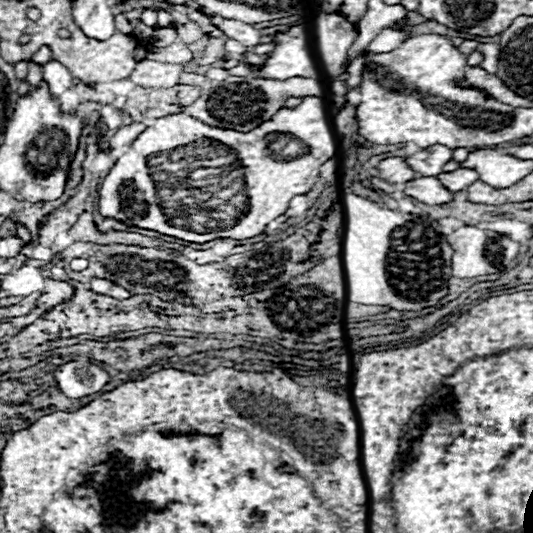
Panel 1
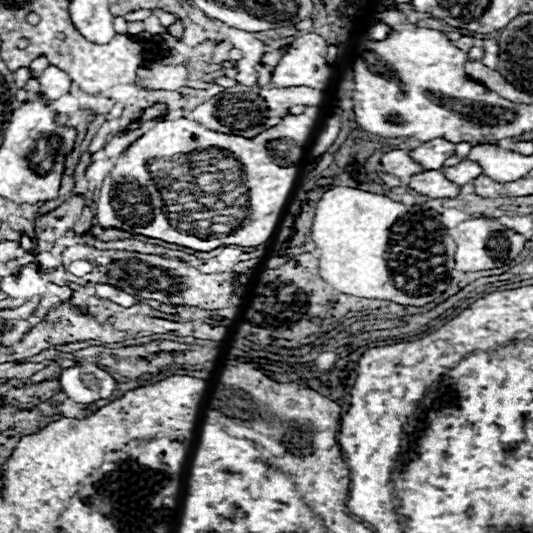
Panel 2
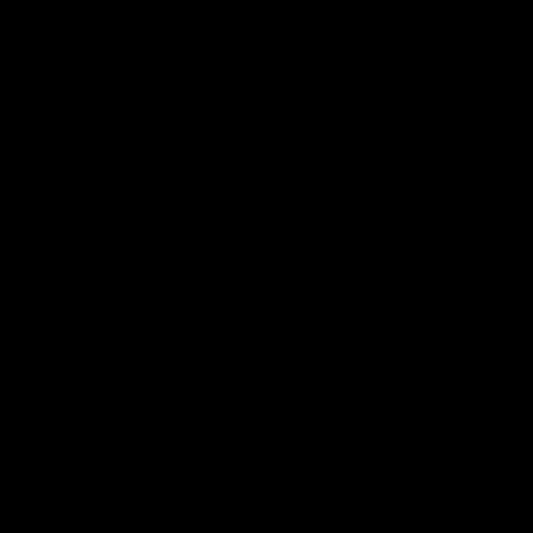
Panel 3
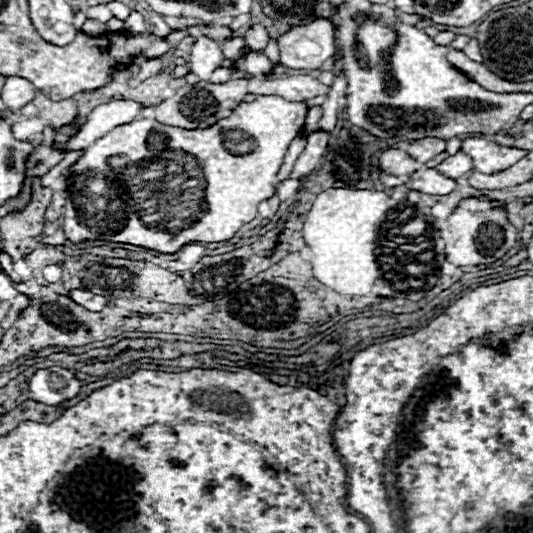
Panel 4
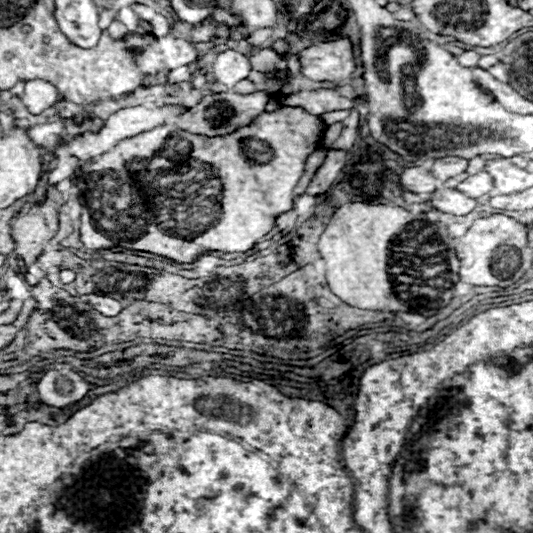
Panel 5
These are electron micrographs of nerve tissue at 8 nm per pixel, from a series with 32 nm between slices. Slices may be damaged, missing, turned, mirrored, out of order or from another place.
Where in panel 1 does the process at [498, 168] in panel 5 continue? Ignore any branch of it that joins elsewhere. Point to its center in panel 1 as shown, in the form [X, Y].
[502, 171]

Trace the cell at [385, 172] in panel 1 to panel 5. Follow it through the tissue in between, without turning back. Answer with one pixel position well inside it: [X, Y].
[414, 179]

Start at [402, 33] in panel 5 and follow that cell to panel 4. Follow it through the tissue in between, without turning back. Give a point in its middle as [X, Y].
[400, 85]

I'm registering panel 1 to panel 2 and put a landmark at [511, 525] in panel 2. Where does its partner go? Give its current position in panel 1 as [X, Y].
[509, 529]

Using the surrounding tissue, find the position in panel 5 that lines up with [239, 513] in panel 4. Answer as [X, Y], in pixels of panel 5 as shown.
[244, 524]

